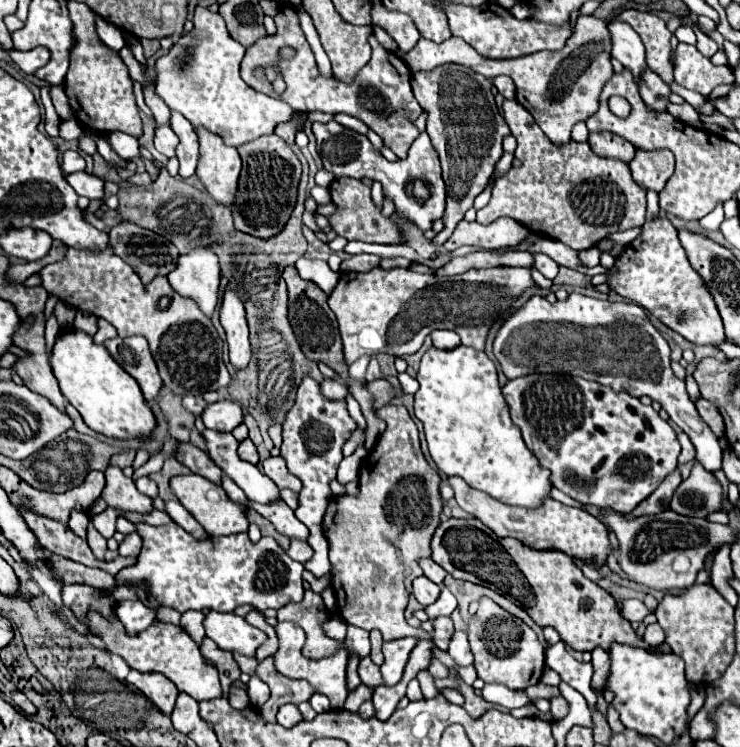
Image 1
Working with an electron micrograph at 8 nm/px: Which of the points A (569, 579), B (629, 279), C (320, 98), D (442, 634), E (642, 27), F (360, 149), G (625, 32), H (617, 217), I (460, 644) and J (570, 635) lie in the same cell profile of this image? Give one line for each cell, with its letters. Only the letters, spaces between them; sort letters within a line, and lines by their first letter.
A J
B
C
D
E
F
G
H
I

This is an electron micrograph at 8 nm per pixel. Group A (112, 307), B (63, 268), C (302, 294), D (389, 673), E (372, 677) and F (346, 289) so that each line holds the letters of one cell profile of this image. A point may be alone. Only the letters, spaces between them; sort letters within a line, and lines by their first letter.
A B
C
D
E
F

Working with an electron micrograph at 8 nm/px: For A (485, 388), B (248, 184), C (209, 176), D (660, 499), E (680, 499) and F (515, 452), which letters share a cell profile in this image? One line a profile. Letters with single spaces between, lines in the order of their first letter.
A F
B
C
D
E

